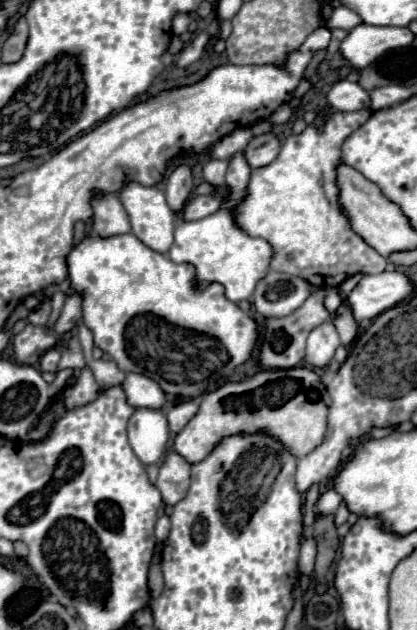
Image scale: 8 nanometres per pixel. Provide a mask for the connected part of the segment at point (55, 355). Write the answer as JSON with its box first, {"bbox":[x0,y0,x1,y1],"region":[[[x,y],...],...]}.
{"bbox":[41,348,61,372],"region":[[[57,348],[45,352],[41,356],[41,372],[57,372],[57,364],[61,360],[61,352]]]}

